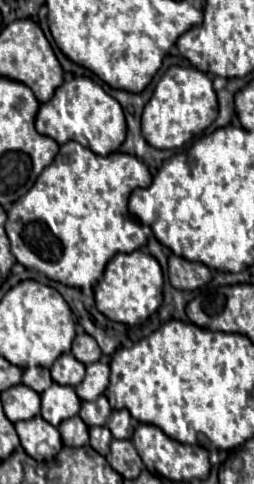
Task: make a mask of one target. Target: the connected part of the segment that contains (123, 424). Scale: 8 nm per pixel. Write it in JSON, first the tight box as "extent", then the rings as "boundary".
{"extent":[107,409,133,439],"boundary":[[[127,409],[113,411],[107,419],[107,429],[115,439],[131,439],[133,437],[133,419]]]}

